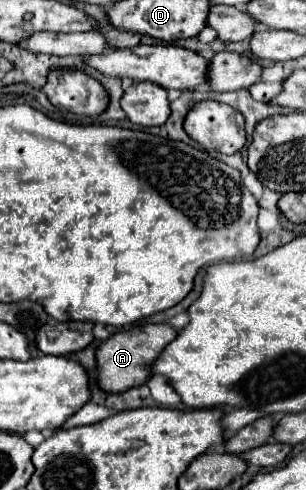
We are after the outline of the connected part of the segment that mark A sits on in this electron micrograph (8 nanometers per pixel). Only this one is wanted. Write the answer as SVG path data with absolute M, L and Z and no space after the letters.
M143 325L129 331L119 331L111 335L107 341L103 341L97 347L97 385L105 393L123 393L131 387L143 385L151 377L151 365L153 359L163 351L165 345L169 345L175 339L177 331L169 325Z

